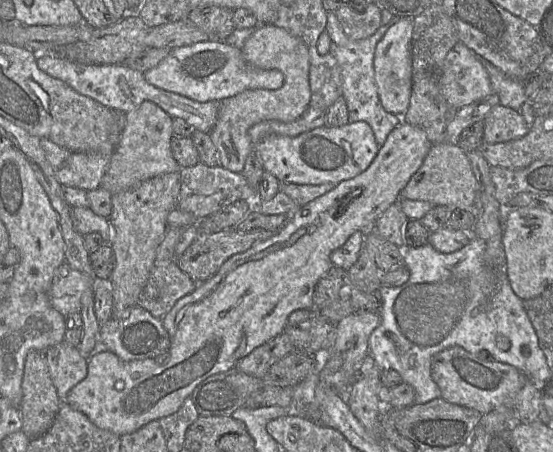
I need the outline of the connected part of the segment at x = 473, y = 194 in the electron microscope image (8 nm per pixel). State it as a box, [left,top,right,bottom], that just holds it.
[401,144,478,209]

